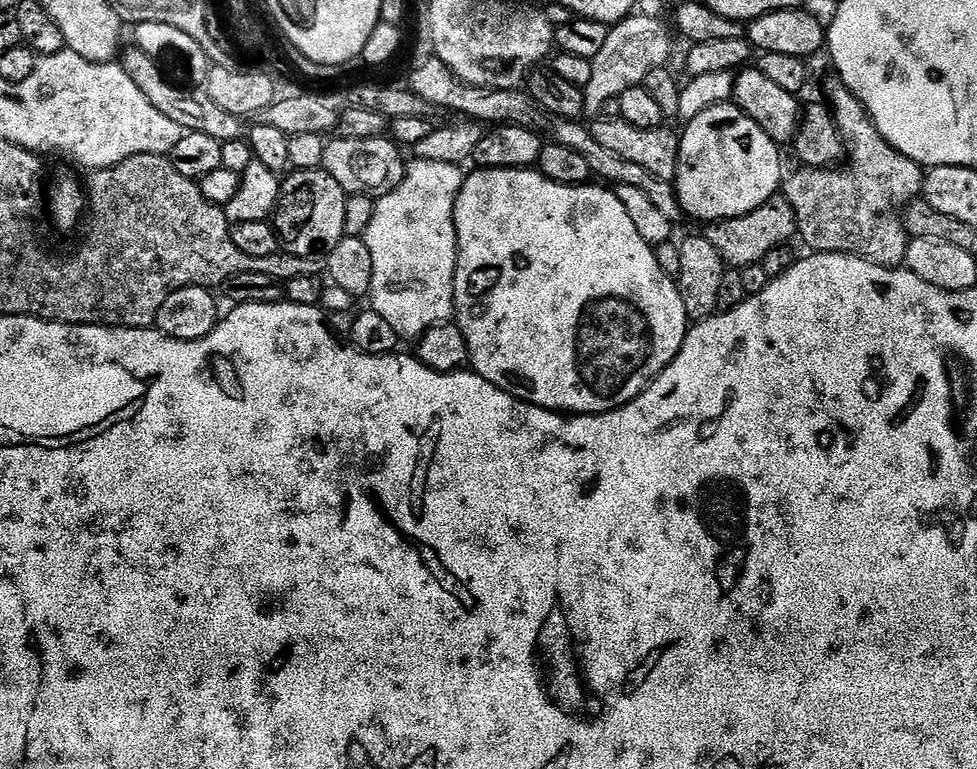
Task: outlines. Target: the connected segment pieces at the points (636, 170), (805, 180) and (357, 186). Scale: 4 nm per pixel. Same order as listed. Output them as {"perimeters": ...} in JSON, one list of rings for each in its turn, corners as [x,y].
{"perimeters":[[[[433,58],[422,65],[415,65],[412,70],[406,82],[407,87],[433,105],[441,104],[444,108],[453,108],[454,111],[461,112],[460,116],[469,121],[487,122],[486,120],[489,120],[487,123],[492,126],[517,124],[523,128],[532,128],[553,144],[570,146],[570,150],[578,150],[578,154],[582,154],[582,158],[590,162],[593,177],[601,176],[602,179],[609,180],[604,182],[612,186],[618,184],[634,186],[637,190],[642,190],[642,194],[646,194],[646,198],[650,198],[650,202],[654,202],[654,206],[658,206],[658,210],[666,214],[666,218],[674,222],[681,219],[682,213],[675,187],[669,181],[654,178],[654,174],[650,174],[646,166],[638,166],[638,162],[626,162],[622,154],[609,150],[607,146],[601,146],[587,123],[571,120],[546,110],[546,106],[539,104],[531,94],[520,88],[479,88],[473,84],[467,84],[448,68],[446,62],[438,58]]],[[[833,82],[828,88],[827,103],[836,118],[836,131],[844,143],[846,163],[830,168],[801,167],[782,184],[782,194],[794,206],[796,230],[799,239],[809,244],[813,253],[846,252],[849,254],[874,254],[876,263],[900,266],[908,259],[908,231],[904,229],[902,213],[924,190],[925,169],[903,156],[897,148],[891,148],[880,136],[872,117],[864,109],[860,99],[846,85]]],[[[387,135],[374,138],[340,136],[326,143],[323,171],[328,172],[348,194],[383,194],[393,192],[402,182],[406,159],[401,145]]]]}

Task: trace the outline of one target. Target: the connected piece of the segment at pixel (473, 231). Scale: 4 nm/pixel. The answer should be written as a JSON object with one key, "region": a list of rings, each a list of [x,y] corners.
{"region":[[[476,168],[465,175],[464,185],[460,188],[454,206],[454,320],[466,338],[471,371],[477,372],[482,378],[486,378],[486,382],[498,386],[503,392],[517,396],[519,400],[525,400],[527,404],[561,414],[597,416],[603,412],[612,412],[631,402],[655,380],[663,368],[670,366],[690,327],[686,306],[682,306],[682,294],[676,286],[675,279],[663,272],[653,245],[646,243],[642,234],[638,234],[638,226],[634,226],[630,214],[626,214],[626,206],[622,206],[615,191],[607,187],[592,187],[591,183],[559,184],[532,168]]]}

